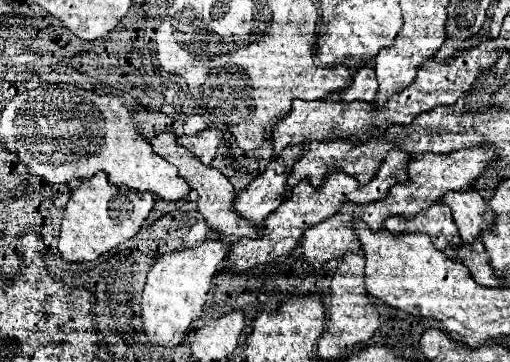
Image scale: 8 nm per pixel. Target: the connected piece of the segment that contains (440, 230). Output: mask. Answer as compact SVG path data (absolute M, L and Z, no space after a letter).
M438 201L428 209L420 211L412 219L406 219L402 215L390 215L384 227L392 233L426 233L432 237L432 241L436 243L436 249L440 251L446 247L460 245L460 235L454 225L452 211Z

